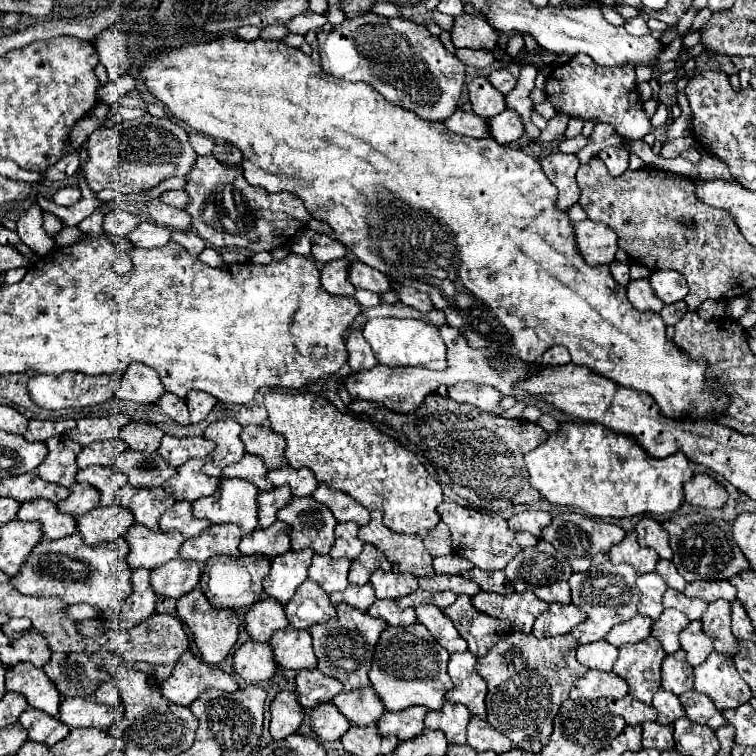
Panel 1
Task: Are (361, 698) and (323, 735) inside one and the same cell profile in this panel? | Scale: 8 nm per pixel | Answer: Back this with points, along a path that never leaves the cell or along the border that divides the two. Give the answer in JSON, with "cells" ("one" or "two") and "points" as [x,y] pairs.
{"cells":"two","points":[[333,702],[338,711],[351,724]]}

